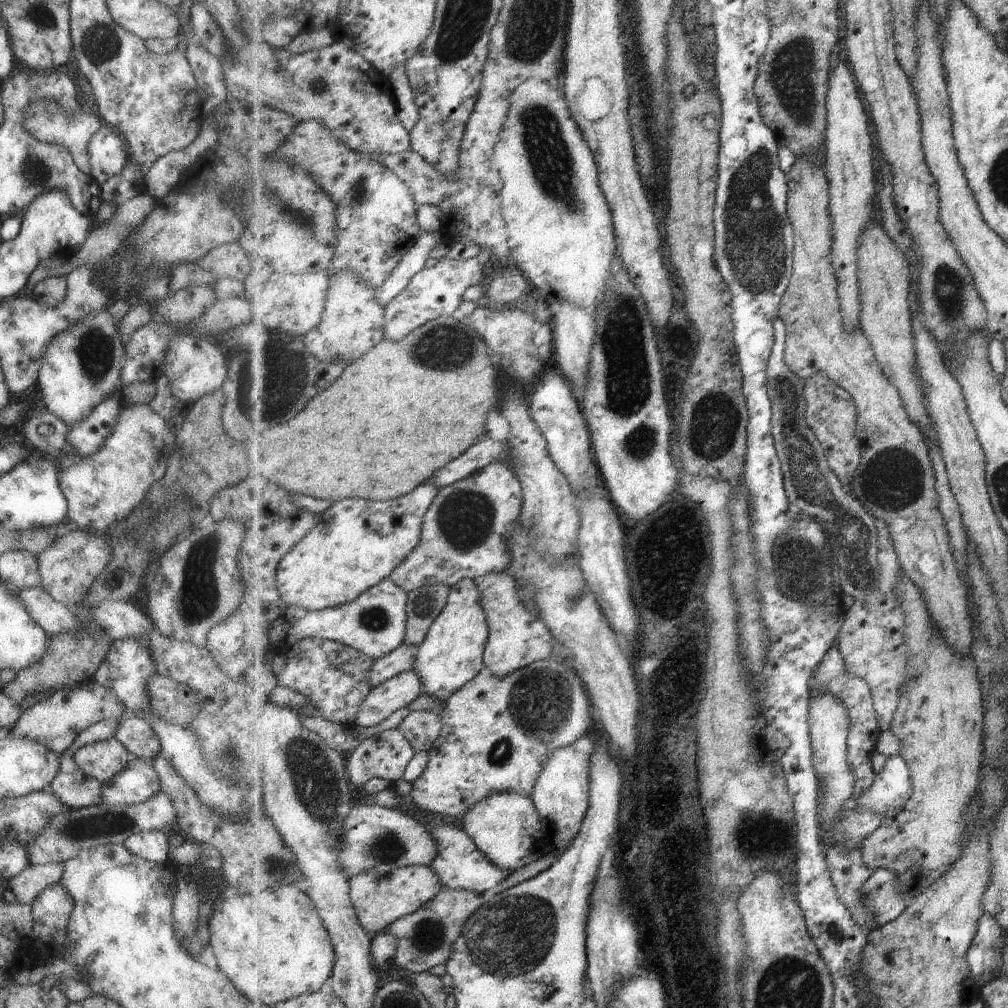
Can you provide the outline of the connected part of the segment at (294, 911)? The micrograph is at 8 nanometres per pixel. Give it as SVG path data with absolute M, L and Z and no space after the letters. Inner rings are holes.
M281 885L265 892L256 890L247 894L226 893L213 903L205 932L218 969L241 994L256 1003L274 1005L319 992L334 970L336 954L330 932L314 901L299 885Z

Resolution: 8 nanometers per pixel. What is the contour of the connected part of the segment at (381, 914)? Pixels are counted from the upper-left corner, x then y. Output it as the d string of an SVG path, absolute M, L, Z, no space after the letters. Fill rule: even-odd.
M401 867L389 876L374 878L361 873L350 880L351 902L357 911L357 920L367 932L383 932L404 916L417 912L430 903L442 890L442 882L431 867Z

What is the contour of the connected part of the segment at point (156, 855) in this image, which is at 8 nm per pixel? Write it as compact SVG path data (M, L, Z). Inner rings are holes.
M164 830L139 831L121 843L129 853L151 862L169 862L168 837Z

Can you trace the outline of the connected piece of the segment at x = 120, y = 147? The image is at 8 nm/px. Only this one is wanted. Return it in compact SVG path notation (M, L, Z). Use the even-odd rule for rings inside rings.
M104 123L91 135L87 143L87 160L89 175L97 184L117 174L127 163L129 152L123 144L119 132Z

